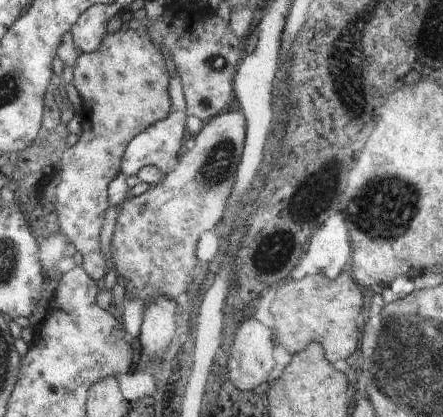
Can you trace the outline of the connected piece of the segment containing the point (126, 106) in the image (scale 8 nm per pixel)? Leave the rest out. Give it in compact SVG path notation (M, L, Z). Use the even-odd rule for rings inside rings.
M126 26L115 33L107 32L97 52L79 53L75 64L72 84L82 98L82 132L76 145L65 146L59 158L62 171L57 187L58 226L75 246L87 276L101 283L110 267L99 247L103 219L109 208L107 189L120 173L120 160L129 142L170 113L169 73L164 56L145 30Z

